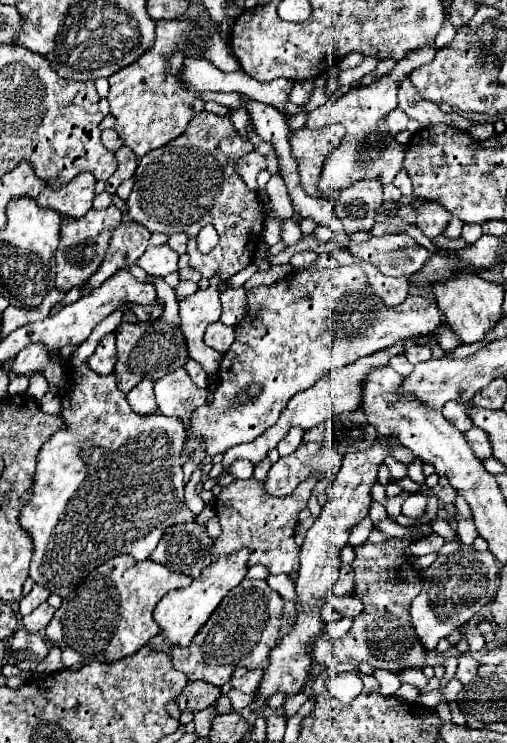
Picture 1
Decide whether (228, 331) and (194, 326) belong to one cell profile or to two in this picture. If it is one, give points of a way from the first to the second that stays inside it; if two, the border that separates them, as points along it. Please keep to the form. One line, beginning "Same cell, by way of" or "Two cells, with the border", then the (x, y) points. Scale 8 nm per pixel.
Two cells, with the border (220, 322), (210, 324), (210, 326), (206, 328), (203, 341), (210, 348), (213, 348), (214, 350), (216, 350), (216, 352), (219, 352), (223, 355)

